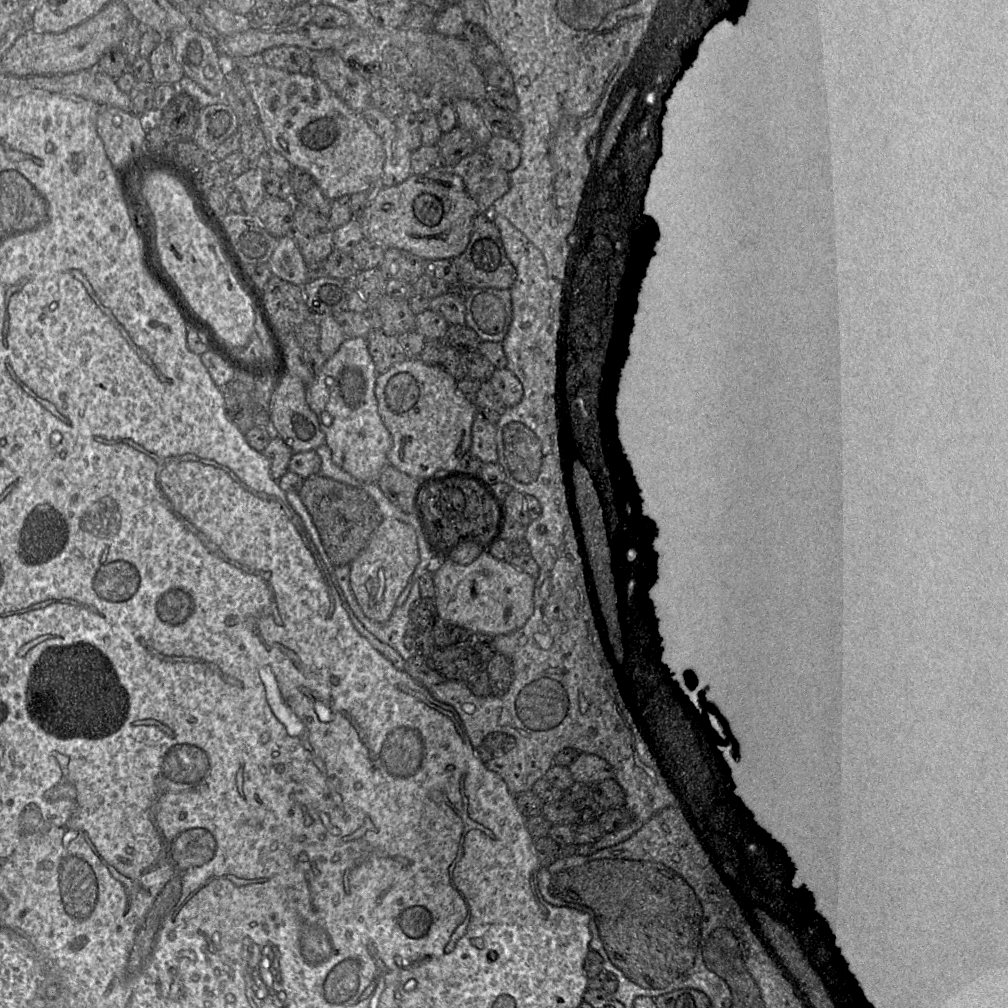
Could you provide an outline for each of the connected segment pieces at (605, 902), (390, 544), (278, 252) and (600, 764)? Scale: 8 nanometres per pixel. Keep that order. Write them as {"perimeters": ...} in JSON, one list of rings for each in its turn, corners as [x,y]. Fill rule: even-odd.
{"perimeters":[[[[598,859],[553,874],[550,894],[595,919],[611,961],[633,983],[663,989],[695,962],[701,940],[702,905],[692,887],[662,863]]],[[[384,518],[366,547],[350,564],[350,583],[357,601],[371,620],[386,622],[392,615],[396,601],[410,582],[420,562],[415,529],[398,519]]],[[[291,235],[278,240],[268,264],[272,276],[300,287],[307,283],[307,264]]],[[[579,753],[568,769],[574,782],[587,785],[614,779],[612,767],[605,760],[591,754]]]]}

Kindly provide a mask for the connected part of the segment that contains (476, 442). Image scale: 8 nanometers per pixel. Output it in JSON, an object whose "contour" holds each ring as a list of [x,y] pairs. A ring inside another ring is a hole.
{"contour":[[[478,415],[472,424],[471,451],[484,464],[498,462],[496,426]]]}

